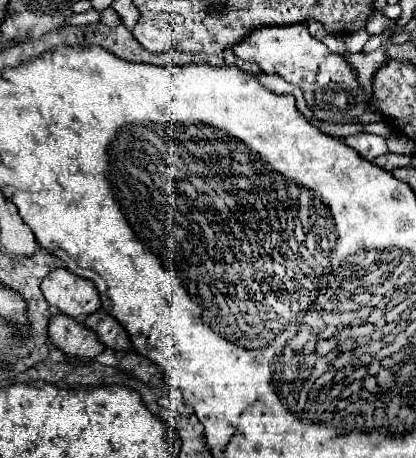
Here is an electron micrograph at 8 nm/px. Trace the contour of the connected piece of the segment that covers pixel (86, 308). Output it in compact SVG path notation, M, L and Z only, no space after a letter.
M53 269L41 283L41 291L49 305L75 319L85 319L101 307L95 283L83 279L69 269Z

